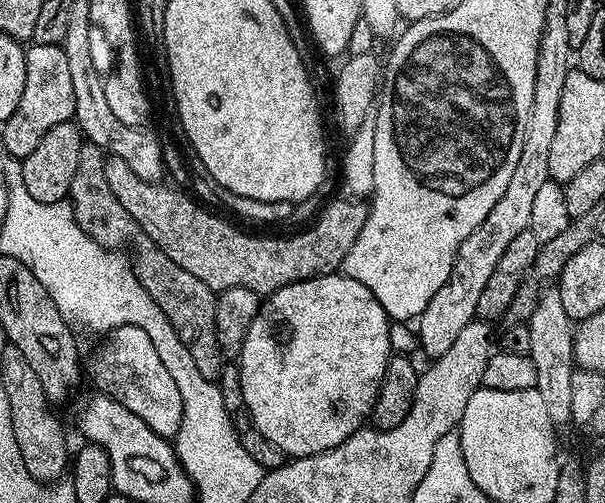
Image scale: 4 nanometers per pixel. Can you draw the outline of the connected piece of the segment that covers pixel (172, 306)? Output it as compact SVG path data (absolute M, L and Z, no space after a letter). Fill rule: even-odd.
M82 144L79 167L75 170L75 179L71 179L67 198L68 204L73 206L73 218L84 233L105 249L121 251L124 250L124 245L129 245L133 274L140 279L147 295L151 295L153 302L165 312L167 319L175 327L177 336L185 342L187 351L191 351L191 360L195 367L199 367L199 375L203 375L208 381L217 381L227 364L227 358L221 353L219 339L215 335L217 293L207 287L207 283L195 279L191 271L183 271L179 263L171 263L171 259L167 259L167 255L163 255L157 244L138 227L135 219L127 215L123 203L115 199L107 183L106 156L105 150L98 145Z

